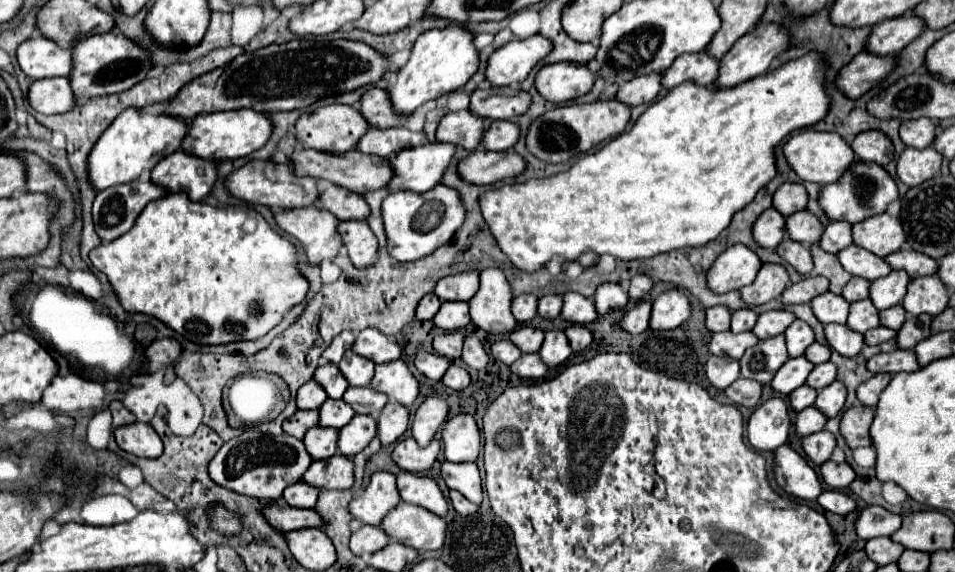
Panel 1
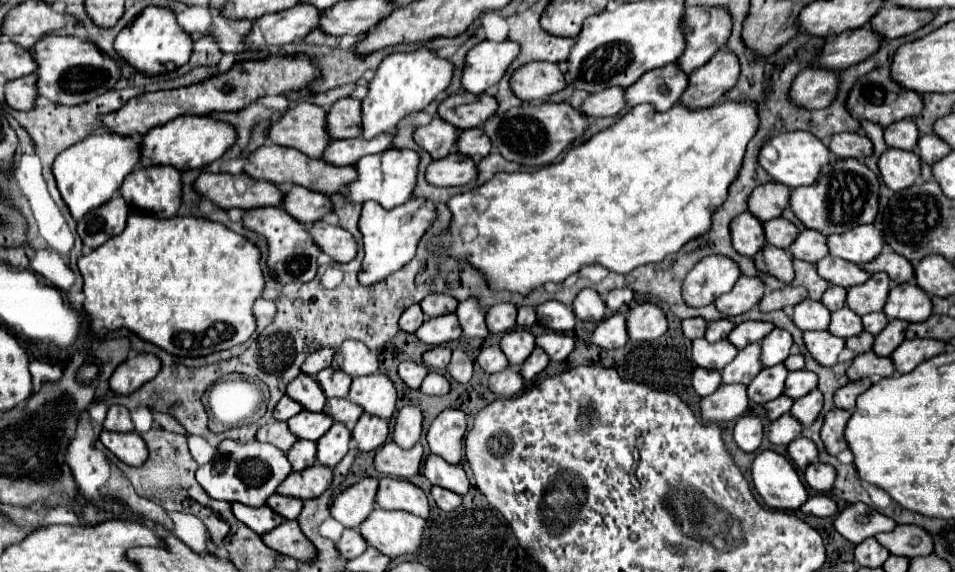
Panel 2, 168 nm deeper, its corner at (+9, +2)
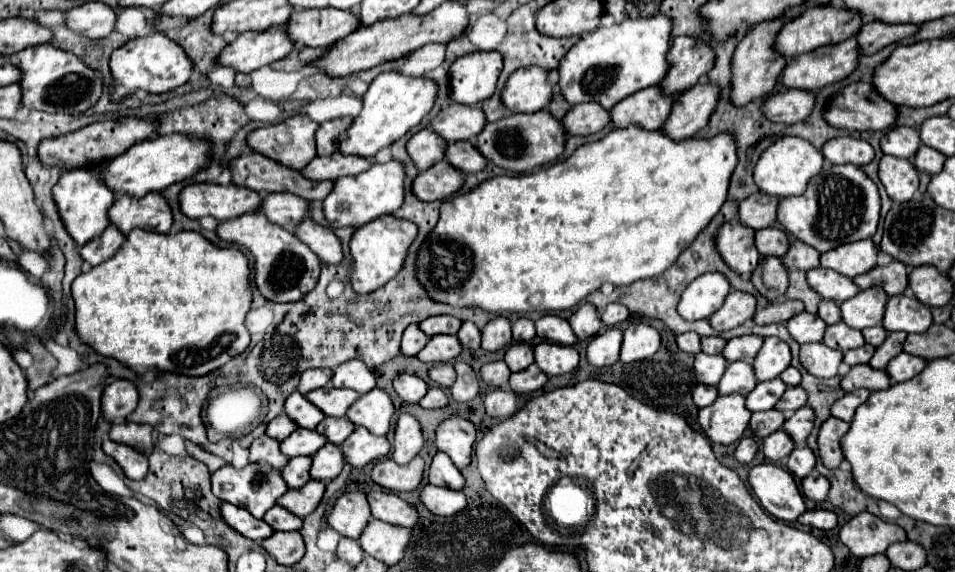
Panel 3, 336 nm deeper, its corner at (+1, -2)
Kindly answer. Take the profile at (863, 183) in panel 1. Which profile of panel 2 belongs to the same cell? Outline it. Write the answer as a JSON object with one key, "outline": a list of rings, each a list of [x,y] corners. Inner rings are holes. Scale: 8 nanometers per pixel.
{"outline":[[[838,159],[820,173],[814,185],[790,191],[788,207],[806,229],[820,231],[828,237],[874,221],[878,213],[878,177],[862,161]]]}

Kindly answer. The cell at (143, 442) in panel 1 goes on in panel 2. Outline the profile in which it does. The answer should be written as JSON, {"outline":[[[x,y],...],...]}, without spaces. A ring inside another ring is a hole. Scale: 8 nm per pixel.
{"outline":[[[102,431],[100,441],[106,449],[110,449],[122,463],[130,467],[140,467],[148,459],[148,447],[138,433],[112,433]]]}

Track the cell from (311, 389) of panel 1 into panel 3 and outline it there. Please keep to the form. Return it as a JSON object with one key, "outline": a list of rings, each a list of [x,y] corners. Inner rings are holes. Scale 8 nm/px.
{"outline":[[[278,415],[276,419],[272,419],[270,423],[268,423],[268,429],[266,429],[266,435],[268,437],[274,437],[274,439],[278,439],[278,441],[284,441],[292,431],[296,429],[296,425],[288,419],[288,415]]]}

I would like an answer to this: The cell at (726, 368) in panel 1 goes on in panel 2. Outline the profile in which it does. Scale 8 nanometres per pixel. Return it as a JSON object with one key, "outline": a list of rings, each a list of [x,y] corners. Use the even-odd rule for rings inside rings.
{"outline":[[[698,367],[692,375],[692,387],[700,397],[714,393],[720,383],[722,383],[722,377],[718,371],[704,371],[702,367]]]}

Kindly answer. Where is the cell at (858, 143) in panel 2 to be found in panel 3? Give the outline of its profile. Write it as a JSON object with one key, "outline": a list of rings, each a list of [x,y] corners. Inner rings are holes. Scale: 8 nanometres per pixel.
{"outline":[[[836,137],[830,139],[822,147],[824,159],[830,163],[852,163],[852,165],[866,165],[874,159],[874,149],[868,141],[854,139],[854,137]]]}

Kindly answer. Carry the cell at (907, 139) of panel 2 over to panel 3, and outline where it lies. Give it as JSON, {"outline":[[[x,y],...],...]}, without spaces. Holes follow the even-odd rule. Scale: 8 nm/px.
{"outline":[[[892,127],[882,139],[880,139],[882,151],[894,157],[912,159],[920,147],[920,133],[914,127]]]}

